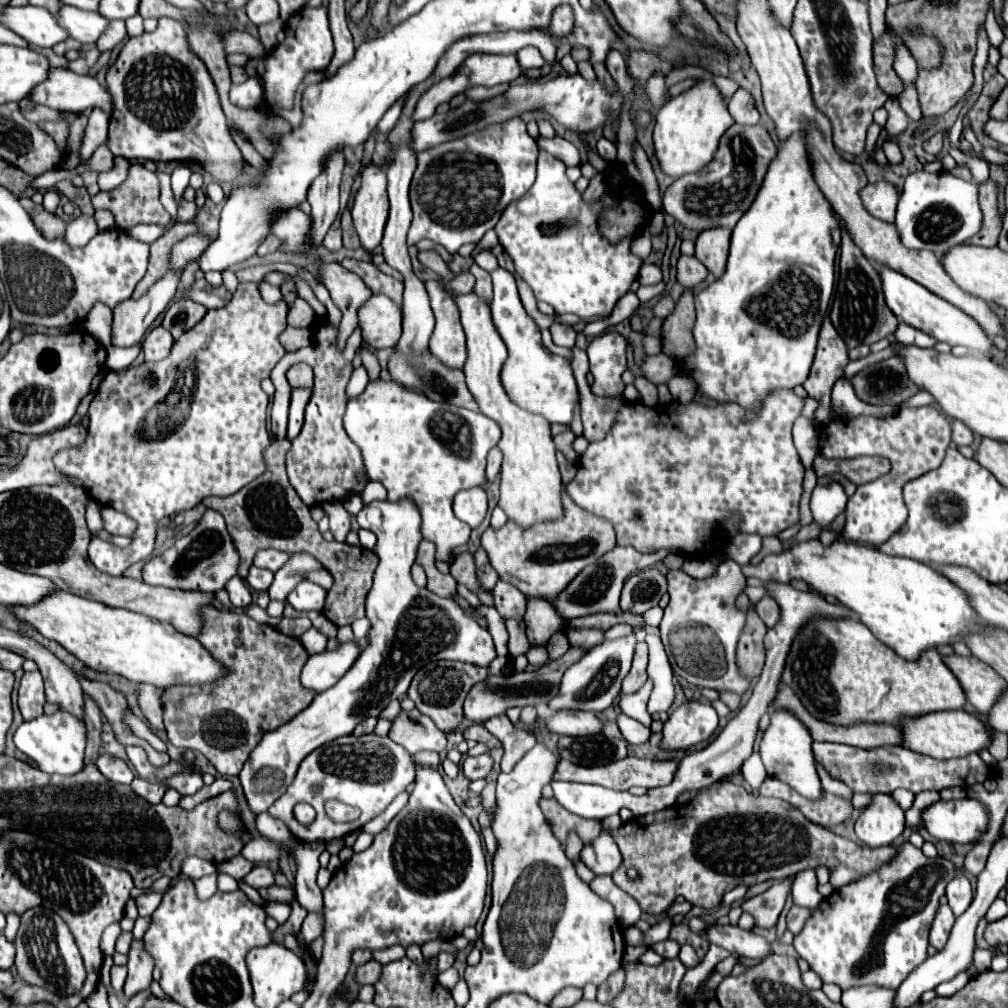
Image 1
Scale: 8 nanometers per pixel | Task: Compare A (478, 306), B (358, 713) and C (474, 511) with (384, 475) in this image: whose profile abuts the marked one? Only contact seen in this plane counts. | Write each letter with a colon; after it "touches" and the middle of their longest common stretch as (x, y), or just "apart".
A: touches (493, 421)
B: touches (417, 509)
C: touches (452, 505)

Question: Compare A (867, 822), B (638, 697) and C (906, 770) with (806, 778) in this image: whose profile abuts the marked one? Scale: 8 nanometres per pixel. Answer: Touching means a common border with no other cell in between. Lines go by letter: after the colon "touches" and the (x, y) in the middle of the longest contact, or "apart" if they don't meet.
A: apart
B: apart
C: touches (813, 751)

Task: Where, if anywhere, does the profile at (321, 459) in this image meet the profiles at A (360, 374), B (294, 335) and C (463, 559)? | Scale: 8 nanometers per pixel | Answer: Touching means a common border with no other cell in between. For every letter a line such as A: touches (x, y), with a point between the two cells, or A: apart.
A: touches (347, 384)
B: touches (303, 347)
C: apart

